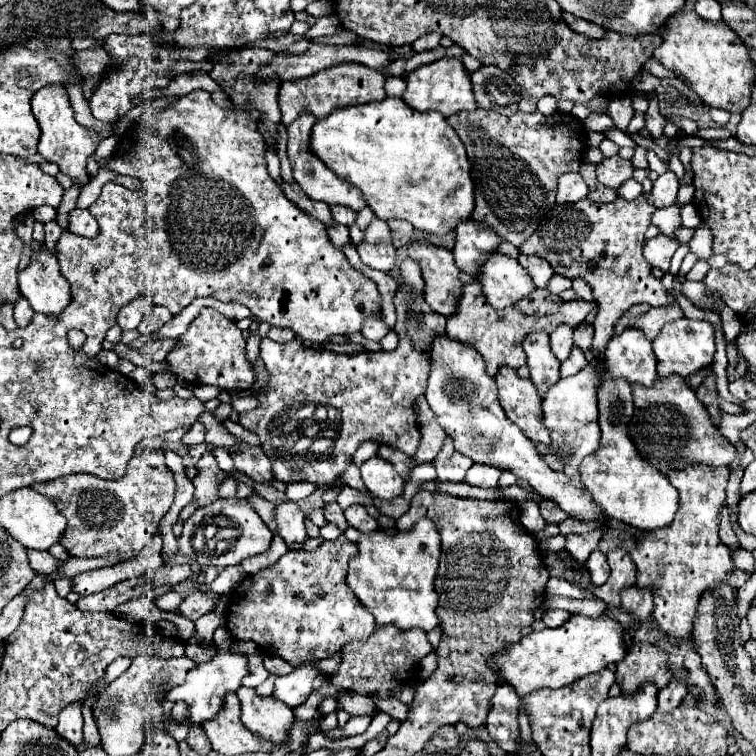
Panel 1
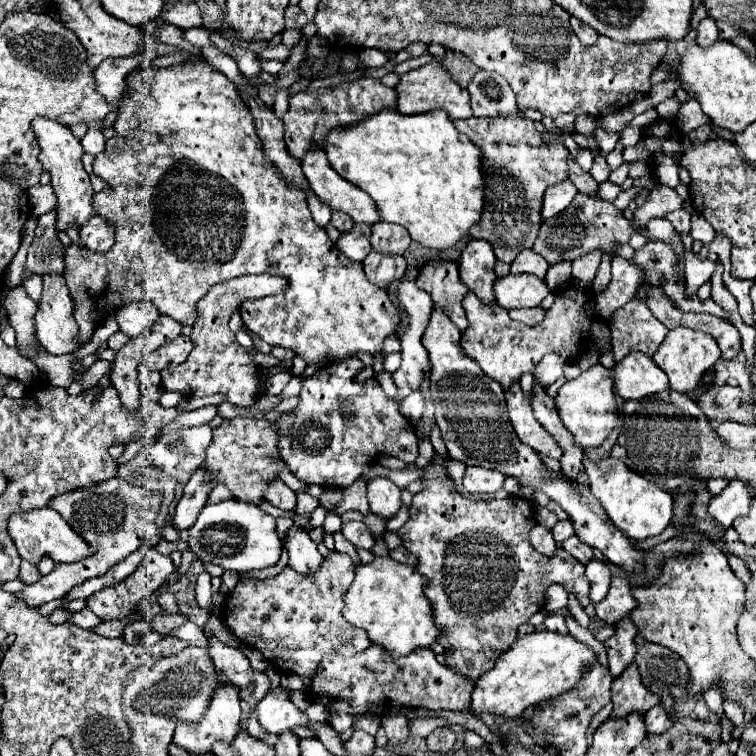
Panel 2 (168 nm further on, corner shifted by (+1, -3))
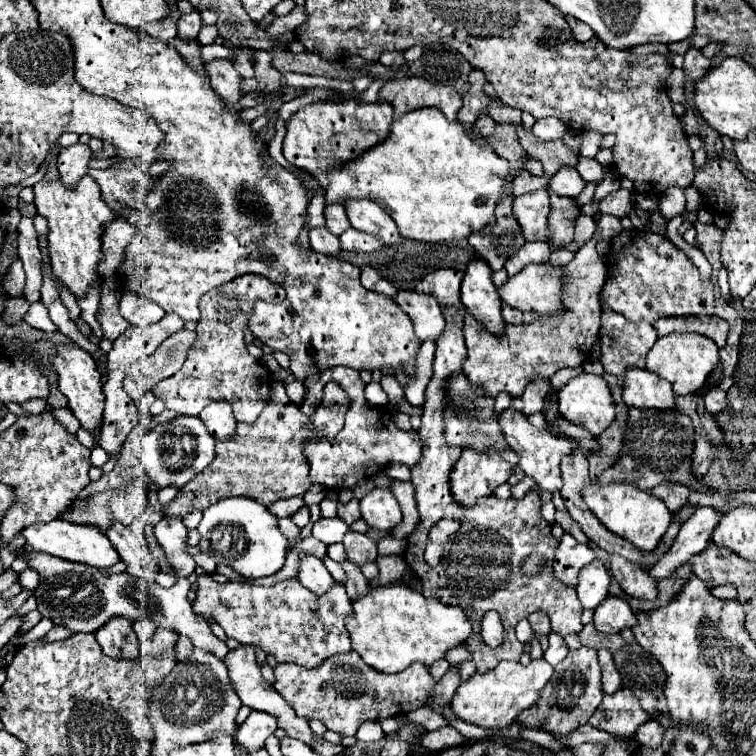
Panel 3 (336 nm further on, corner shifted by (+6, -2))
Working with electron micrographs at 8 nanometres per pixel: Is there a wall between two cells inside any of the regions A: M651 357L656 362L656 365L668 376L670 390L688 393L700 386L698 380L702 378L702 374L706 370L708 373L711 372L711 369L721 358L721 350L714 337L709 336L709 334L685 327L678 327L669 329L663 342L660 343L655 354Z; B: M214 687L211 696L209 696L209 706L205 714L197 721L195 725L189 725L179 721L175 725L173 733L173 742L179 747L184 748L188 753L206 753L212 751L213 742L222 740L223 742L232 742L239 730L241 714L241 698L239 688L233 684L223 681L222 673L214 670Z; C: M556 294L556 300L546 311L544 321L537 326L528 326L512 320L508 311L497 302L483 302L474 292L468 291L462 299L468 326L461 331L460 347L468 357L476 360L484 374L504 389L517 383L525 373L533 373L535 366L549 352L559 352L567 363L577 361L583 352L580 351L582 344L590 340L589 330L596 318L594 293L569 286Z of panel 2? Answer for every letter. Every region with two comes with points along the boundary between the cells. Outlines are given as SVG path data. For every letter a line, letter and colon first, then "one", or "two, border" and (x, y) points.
A: one
B: one
C: one

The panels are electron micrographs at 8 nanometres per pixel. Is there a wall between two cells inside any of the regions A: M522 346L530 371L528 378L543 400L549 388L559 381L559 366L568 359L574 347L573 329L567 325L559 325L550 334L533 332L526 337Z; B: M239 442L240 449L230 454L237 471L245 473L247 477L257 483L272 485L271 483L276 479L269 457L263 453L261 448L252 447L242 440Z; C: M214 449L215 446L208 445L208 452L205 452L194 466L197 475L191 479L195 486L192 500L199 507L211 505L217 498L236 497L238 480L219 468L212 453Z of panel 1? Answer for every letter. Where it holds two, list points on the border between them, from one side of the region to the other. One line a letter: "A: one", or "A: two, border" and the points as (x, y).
A: two, border (550, 334), (550, 350), (560, 362)
B: one
C: two, border (230, 476), (227, 476), (217, 488), (218, 497)

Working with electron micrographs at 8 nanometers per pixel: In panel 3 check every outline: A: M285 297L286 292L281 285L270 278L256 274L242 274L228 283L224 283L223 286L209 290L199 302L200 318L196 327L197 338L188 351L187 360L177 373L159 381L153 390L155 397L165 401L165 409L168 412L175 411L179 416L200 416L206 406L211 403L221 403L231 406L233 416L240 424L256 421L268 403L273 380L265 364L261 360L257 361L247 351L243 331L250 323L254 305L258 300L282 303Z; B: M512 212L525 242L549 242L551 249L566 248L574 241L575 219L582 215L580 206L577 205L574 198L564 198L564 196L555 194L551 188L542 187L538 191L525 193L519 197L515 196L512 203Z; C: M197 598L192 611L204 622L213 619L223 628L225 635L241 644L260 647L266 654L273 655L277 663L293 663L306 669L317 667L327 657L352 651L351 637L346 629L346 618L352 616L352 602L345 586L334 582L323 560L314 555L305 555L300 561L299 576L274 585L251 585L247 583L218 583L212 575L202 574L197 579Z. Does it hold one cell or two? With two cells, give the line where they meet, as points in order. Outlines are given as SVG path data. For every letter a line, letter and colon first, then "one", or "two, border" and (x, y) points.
A: one
B: two, border (547, 188), (550, 204), (547, 215), (549, 241)
C: two, border (296, 579), (317, 595), (326, 593), (334, 582)

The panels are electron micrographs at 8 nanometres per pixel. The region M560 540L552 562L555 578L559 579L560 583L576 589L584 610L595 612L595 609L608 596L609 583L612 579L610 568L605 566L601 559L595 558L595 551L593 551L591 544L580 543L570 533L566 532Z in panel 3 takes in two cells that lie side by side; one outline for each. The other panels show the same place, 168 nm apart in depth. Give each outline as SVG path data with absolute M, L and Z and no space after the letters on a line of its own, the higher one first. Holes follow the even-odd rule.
M564 533L558 542L552 566L555 578L569 587L575 588L579 572L595 559L595 551L591 544L583 544L573 538L570 533Z
M595 558L586 567L582 567L579 572L578 583L574 589L576 589L584 610L595 612L595 609L608 596L611 579L610 568L605 566L601 559Z

